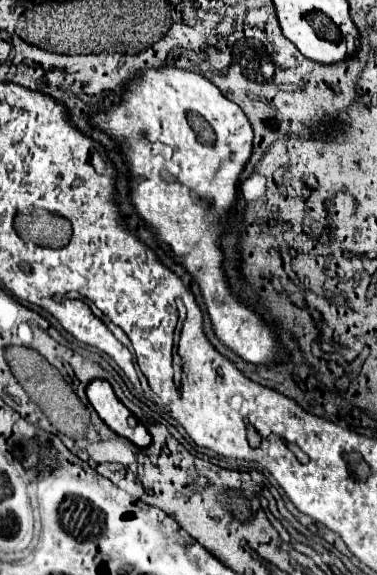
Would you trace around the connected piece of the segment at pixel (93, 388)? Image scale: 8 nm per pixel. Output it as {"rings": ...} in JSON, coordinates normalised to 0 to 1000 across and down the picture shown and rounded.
{"rings":[[[249,659],[228,673],[228,690],[249,715],[265,722],[265,729],[318,760],[334,760],[366,777],[393,777],[398,774],[398,757],[371,736],[302,687],[302,677],[286,663],[276,659]]]}

